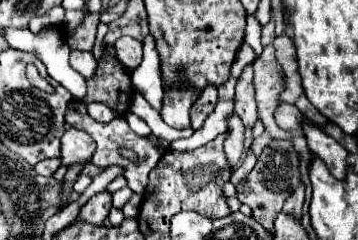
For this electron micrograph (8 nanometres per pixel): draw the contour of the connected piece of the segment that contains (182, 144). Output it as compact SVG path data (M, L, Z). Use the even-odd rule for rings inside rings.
M219 101L215 111L209 115L209 119L203 123L201 129L197 129L191 137L187 139L177 139L169 145L169 149L175 151L193 151L209 141L213 141L217 135L227 133L227 117L233 111L233 101Z

